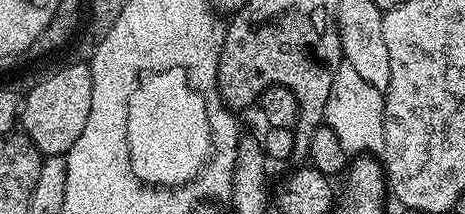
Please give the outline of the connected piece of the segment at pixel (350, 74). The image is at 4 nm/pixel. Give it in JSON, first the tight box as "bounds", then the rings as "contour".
{"bounds":[325,64,385,155],"contour":[[[342,64],[337,70],[335,79],[331,83],[331,95],[327,99],[325,124],[329,125],[335,135],[339,135],[339,143],[343,143],[346,154],[349,155],[377,155],[385,148],[385,94],[367,83],[367,80],[353,70],[349,65]]]}

